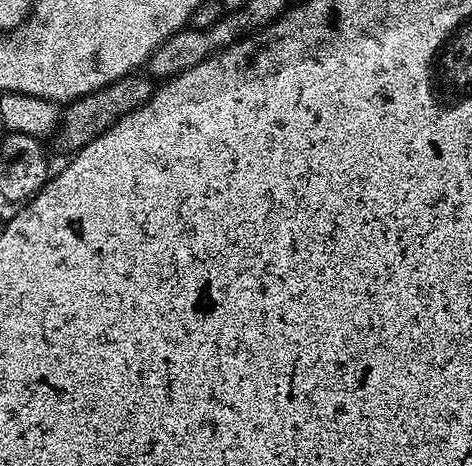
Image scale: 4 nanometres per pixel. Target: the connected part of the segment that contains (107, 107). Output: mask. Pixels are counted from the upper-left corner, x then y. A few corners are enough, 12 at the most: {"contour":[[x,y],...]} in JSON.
{"contour":[[147,74],[118,78],[63,109],[57,150],[74,154],[152,97]]}

